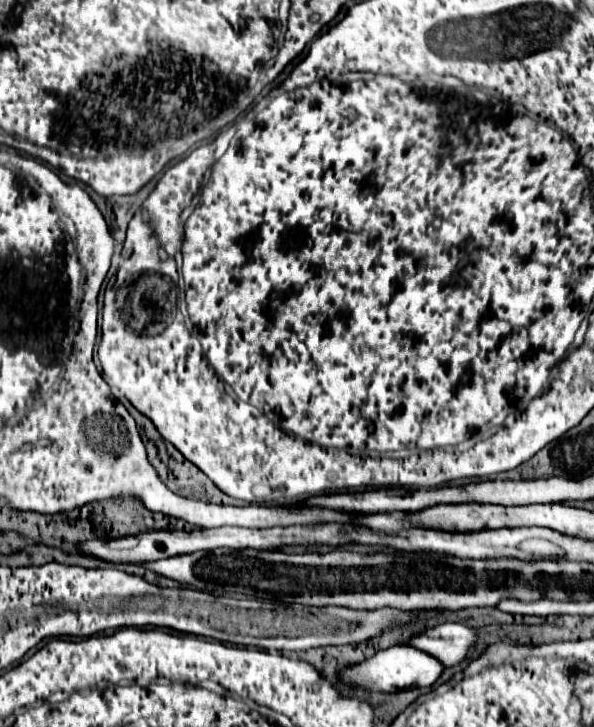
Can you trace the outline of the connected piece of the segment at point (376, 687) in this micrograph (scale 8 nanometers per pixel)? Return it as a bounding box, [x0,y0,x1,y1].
[341,646,445,692]

